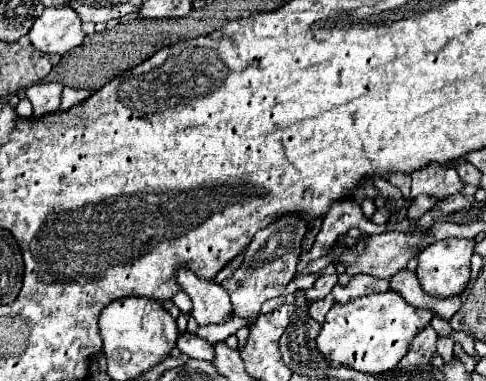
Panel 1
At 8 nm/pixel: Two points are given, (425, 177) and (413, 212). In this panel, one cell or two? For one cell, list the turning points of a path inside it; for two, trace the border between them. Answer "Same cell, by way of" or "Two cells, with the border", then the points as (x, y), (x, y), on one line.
Two cells, with the border (410, 199), (414, 199), (416, 198), (416, 196), (419, 195), (441, 196), (445, 198)

